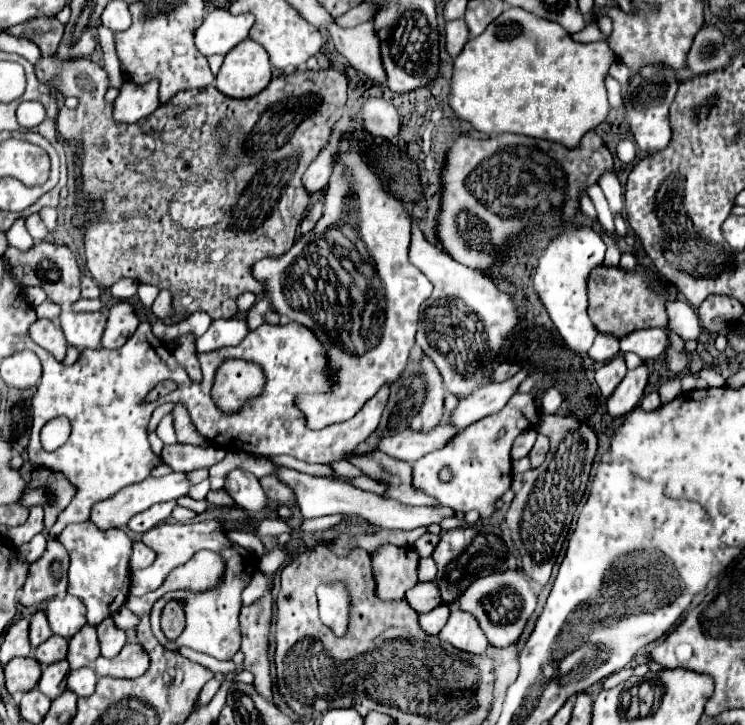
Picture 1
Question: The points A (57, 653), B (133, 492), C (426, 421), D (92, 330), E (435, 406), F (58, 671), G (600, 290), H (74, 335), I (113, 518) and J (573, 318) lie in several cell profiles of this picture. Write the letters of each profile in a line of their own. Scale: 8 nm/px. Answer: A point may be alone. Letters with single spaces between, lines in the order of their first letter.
A
B I
C E
D H
F
G
J

